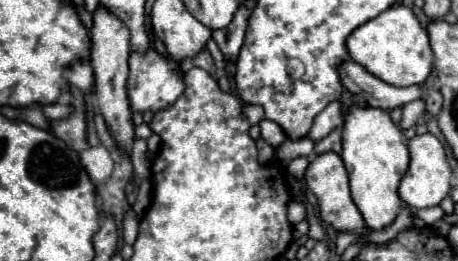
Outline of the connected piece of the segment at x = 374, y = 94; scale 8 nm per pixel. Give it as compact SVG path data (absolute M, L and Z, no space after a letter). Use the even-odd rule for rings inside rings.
M344 60L338 68L338 74L340 74L342 86L352 94L364 96L368 106L372 108L392 110L422 98L422 90L418 86L406 86L406 88L390 86L380 78L372 76L364 66L360 66L354 60Z

